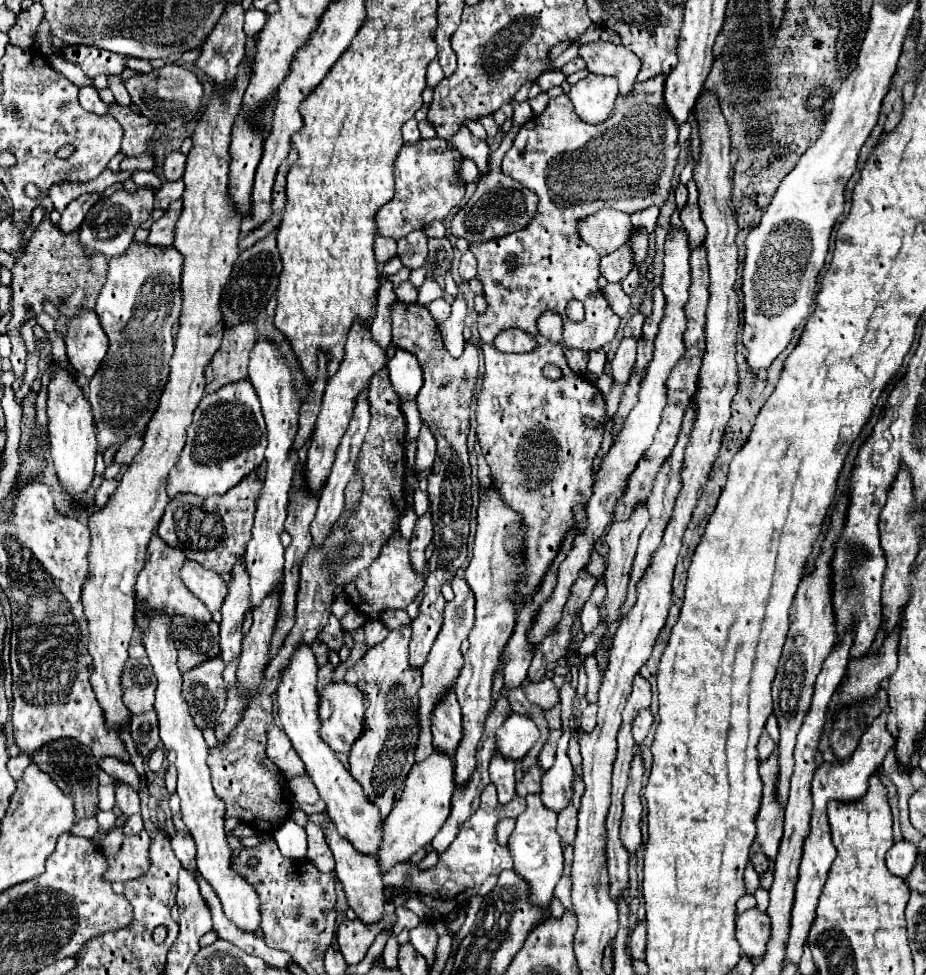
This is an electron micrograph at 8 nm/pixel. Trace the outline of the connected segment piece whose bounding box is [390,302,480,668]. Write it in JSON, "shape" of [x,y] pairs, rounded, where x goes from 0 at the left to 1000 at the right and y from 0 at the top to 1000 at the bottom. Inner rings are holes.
{"shape":[[[425,310],[421,314],[421,332],[423,332],[423,353],[432,359],[447,363],[458,382],[458,396],[449,406],[454,431],[462,435],[464,443],[471,449],[471,472],[467,484],[462,488],[462,513],[469,535],[469,566],[462,574],[464,589],[458,599],[458,611],[454,617],[451,632],[445,636],[445,656],[443,656],[443,681],[454,685],[458,675],[462,675],[462,667],[471,656],[475,646],[475,638],[479,638],[479,622],[475,601],[482,595],[492,591],[492,585],[501,578],[503,554],[508,548],[508,521],[510,521],[510,492],[508,492],[508,472],[505,472],[505,439],[508,439],[508,414],[512,408],[512,398],[518,390],[516,386],[516,357],[510,351],[503,351],[501,363],[497,367],[488,367],[479,357],[475,338],[467,328],[460,314]]]}

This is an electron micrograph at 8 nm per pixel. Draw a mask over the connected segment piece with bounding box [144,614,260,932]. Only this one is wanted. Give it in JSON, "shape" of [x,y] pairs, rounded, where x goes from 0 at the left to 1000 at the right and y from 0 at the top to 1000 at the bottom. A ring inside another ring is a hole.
{"shape":[[[168,630],[162,634],[162,642],[156,648],[156,665],[160,669],[162,681],[166,685],[171,706],[168,706],[168,720],[166,728],[171,732],[171,743],[173,743],[173,757],[177,761],[179,769],[190,771],[190,790],[192,790],[192,816],[197,821],[197,841],[203,847],[214,876],[214,892],[222,905],[231,911],[235,917],[242,937],[261,954],[274,956],[281,952],[281,933],[279,933],[279,917],[274,911],[259,898],[255,896],[248,888],[248,868],[244,864],[242,855],[242,823],[231,814],[229,810],[229,800],[227,800],[227,788],[222,784],[227,767],[222,765],[222,759],[218,755],[218,749],[210,743],[203,722],[197,714],[197,691],[190,683],[192,667],[188,663],[188,656],[184,652],[184,634],[177,630]]]}

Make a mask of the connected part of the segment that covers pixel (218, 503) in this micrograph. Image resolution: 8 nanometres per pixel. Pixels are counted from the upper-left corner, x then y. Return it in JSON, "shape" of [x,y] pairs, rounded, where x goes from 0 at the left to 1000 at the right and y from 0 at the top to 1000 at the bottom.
{"shape":[[[270,484],[242,509],[227,509],[212,513],[207,509],[192,509],[181,515],[179,525],[171,537],[168,548],[184,560],[199,564],[201,572],[214,576],[216,581],[244,589],[251,585],[255,574],[263,568],[263,560],[272,550],[272,527],[276,525],[276,511],[281,507],[283,492],[276,484]]]}

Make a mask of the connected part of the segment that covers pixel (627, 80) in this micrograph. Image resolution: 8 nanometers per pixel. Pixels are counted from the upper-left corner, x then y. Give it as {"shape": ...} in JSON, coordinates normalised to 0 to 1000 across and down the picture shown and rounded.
{"shape":[[[639,43],[626,49],[626,59],[641,76],[661,78],[670,86],[670,96],[678,96],[691,74],[691,59],[676,47],[665,47],[659,43]]]}

